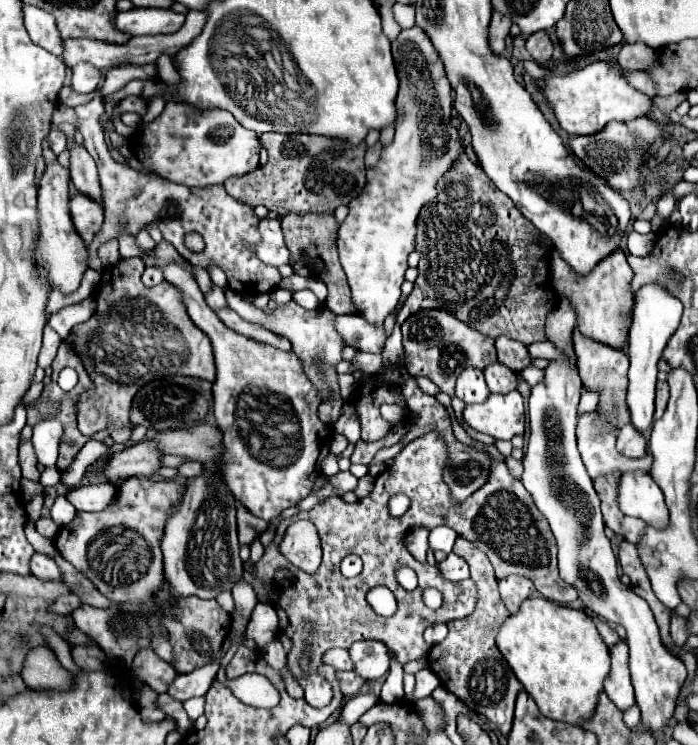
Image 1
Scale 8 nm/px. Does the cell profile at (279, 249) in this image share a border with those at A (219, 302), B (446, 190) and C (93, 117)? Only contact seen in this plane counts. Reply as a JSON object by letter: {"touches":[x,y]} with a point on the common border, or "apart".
{"A":"apart","B":"apart","C":{"touches":[258,244]}}

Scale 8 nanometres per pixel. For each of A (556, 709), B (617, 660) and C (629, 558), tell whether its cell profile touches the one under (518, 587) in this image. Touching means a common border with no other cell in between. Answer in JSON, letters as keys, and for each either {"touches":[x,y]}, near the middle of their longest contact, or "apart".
{"A":{"touches":[522,602]},"B":"apart","C":"apart"}

